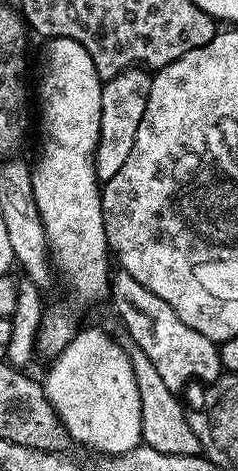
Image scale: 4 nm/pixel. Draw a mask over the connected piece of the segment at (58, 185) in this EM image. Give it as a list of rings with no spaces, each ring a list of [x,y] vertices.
[[[63,36],[53,37],[46,48],[46,57],[42,60],[42,73],[38,76],[38,136],[42,141],[38,144],[38,157],[32,160],[30,177],[32,178],[32,194],[36,194],[36,210],[40,210],[40,220],[44,222],[44,232],[46,234],[47,247],[50,249],[51,259],[55,267],[64,272],[65,278],[71,283],[70,288],[78,296],[83,296],[86,300],[94,300],[97,296],[105,297],[110,291],[110,281],[112,279],[112,249],[106,240],[106,231],[104,230],[104,214],[102,213],[102,190],[98,178],[98,171],[94,165],[94,155],[96,146],[100,138],[100,94],[104,81],[96,74],[96,66],[92,66],[92,58],[80,42],[72,38]]]

